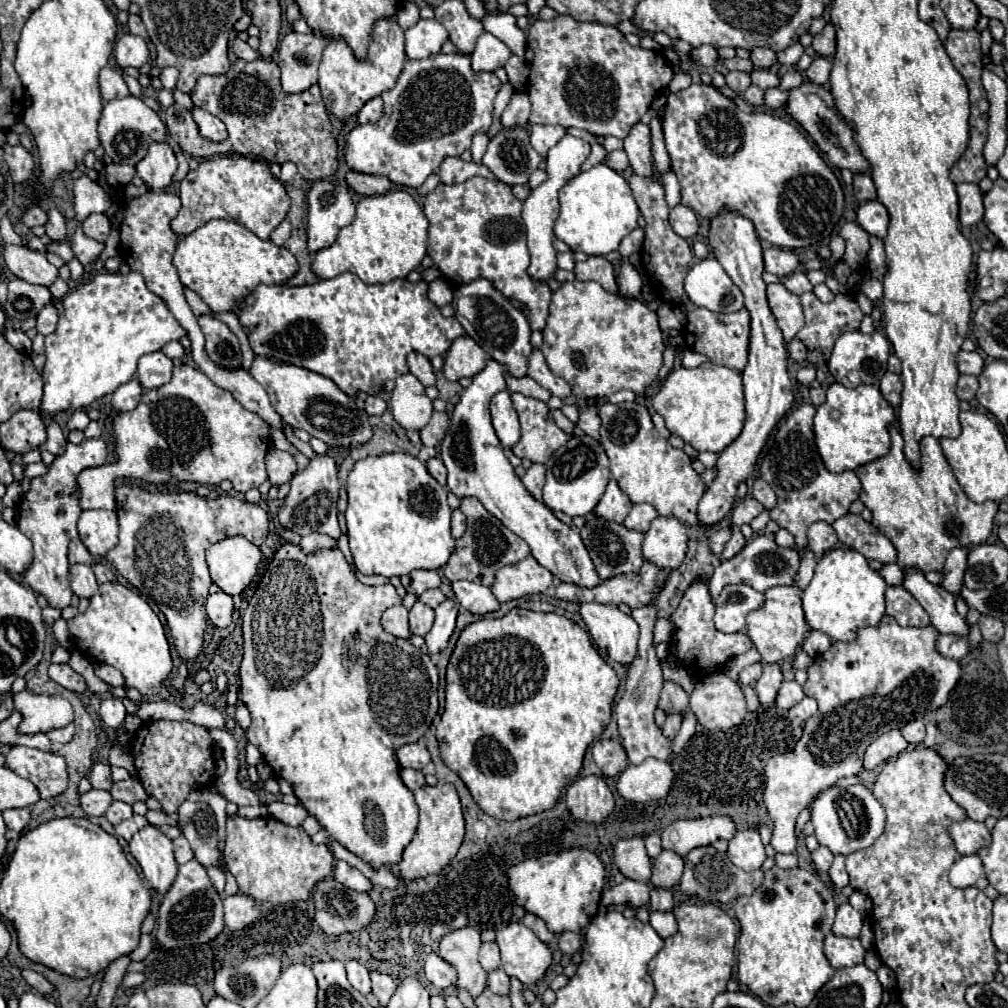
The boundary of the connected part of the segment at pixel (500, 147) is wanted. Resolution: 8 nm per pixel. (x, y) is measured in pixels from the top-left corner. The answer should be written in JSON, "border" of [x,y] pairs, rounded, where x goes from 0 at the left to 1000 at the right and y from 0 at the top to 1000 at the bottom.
{"border":[[[504,127],[494,131],[478,157],[490,175],[500,183],[522,183],[526,173],[538,161],[536,153],[526,145],[526,135],[520,127]]]}

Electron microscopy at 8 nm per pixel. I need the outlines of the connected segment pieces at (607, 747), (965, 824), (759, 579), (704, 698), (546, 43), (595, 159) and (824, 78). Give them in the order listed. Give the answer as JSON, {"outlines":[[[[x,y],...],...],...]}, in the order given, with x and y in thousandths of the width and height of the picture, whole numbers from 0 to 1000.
{"outlines":[[[[591,734],[587,740],[587,748],[599,770],[613,770],[623,760],[621,744],[613,734]]],[[[962,812],[954,815],[944,815],[940,819],[940,829],[954,849],[968,847],[970,841],[976,841],[982,835],[982,823],[976,819],[976,815],[968,815]]],[[[750,532],[746,534],[736,548],[732,548],[728,554],[724,556],[716,556],[716,560],[708,565],[708,569],[702,575],[702,585],[706,595],[714,589],[714,585],[722,579],[740,579],[746,581],[754,587],[766,583],[766,581],[776,581],[776,579],[786,579],[786,573],[792,565],[794,560],[794,552],[788,544],[774,544],[768,534],[760,534],[760,532]]],[[[718,667],[702,669],[690,677],[685,702],[700,724],[724,724],[740,710],[738,688]]],[[[554,16],[550,20],[532,20],[522,36],[524,46],[530,50],[524,75],[524,95],[528,103],[526,123],[569,125],[591,135],[611,135],[619,139],[625,133],[625,127],[643,111],[651,93],[661,89],[669,75],[667,65],[655,52],[625,46],[619,34],[609,26],[571,22],[567,16]]],[[[587,143],[587,153],[585,153],[585,155],[583,155],[583,159],[579,161],[577,169],[585,169],[587,165],[597,163],[597,161],[601,159],[601,155],[603,155],[603,151],[599,149],[599,145],[595,145],[595,143]]],[[[808,58],[808,62],[804,63],[804,67],[798,71],[800,77],[808,83],[819,83],[823,77],[823,69],[825,69],[825,62],[821,58]]]]}

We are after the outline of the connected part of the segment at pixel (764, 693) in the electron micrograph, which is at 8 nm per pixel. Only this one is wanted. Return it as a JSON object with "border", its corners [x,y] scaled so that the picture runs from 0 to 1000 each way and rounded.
{"border":[[[756,659],[758,661],[758,667],[750,679],[750,688],[754,692],[754,698],[758,702],[766,700],[768,698],[768,692],[770,692],[770,685],[774,683],[774,677],[776,677],[776,665],[772,659]]]}

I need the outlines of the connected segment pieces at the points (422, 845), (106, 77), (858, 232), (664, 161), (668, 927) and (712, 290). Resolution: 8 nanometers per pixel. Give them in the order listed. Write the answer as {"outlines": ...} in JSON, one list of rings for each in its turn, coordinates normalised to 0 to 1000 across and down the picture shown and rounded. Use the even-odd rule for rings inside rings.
{"outlines":[[[[448,778],[419,780],[411,786],[411,790],[413,790],[413,798],[417,800],[417,815],[415,815],[413,827],[409,835],[401,841],[399,853],[383,859],[401,875],[440,867],[440,859],[452,849],[460,831],[460,810],[458,810],[452,782]]],[[[105,65],[99,69],[99,93],[103,101],[109,101],[113,97],[123,97],[129,91],[123,77],[117,71],[113,71],[109,65]]],[[[837,220],[833,226],[833,234],[839,238],[837,260],[843,266],[855,264],[861,250],[861,230],[855,228],[849,220]]],[[[647,117],[645,131],[647,131],[647,157],[651,163],[651,171],[661,171],[661,169],[665,169],[665,157],[663,157],[663,151],[659,145],[655,117]]],[[[645,905],[645,919],[657,929],[667,929],[671,925],[671,913],[667,905]]],[[[702,254],[685,266],[679,288],[688,304],[706,310],[730,310],[738,304],[736,290],[730,286],[728,292],[728,280],[708,254]]]]}

